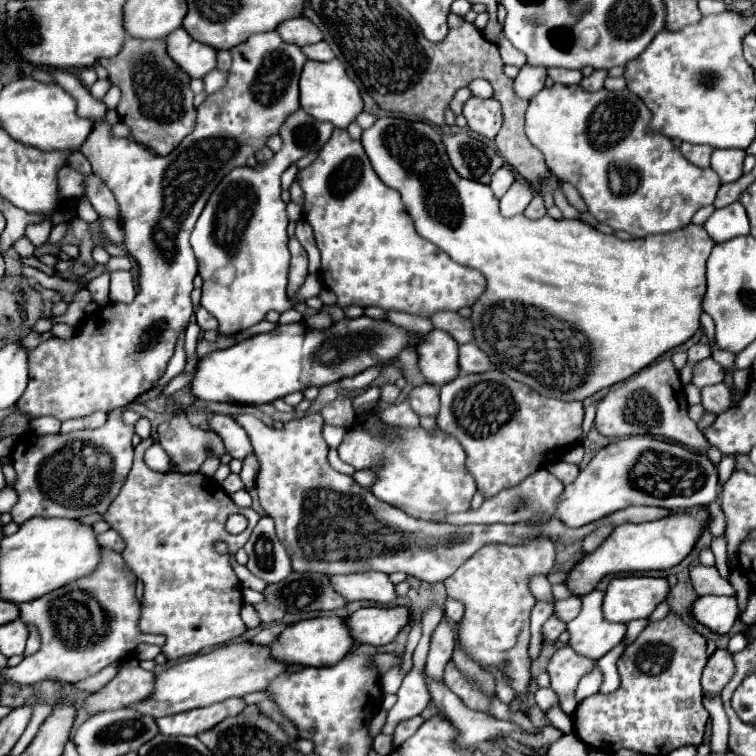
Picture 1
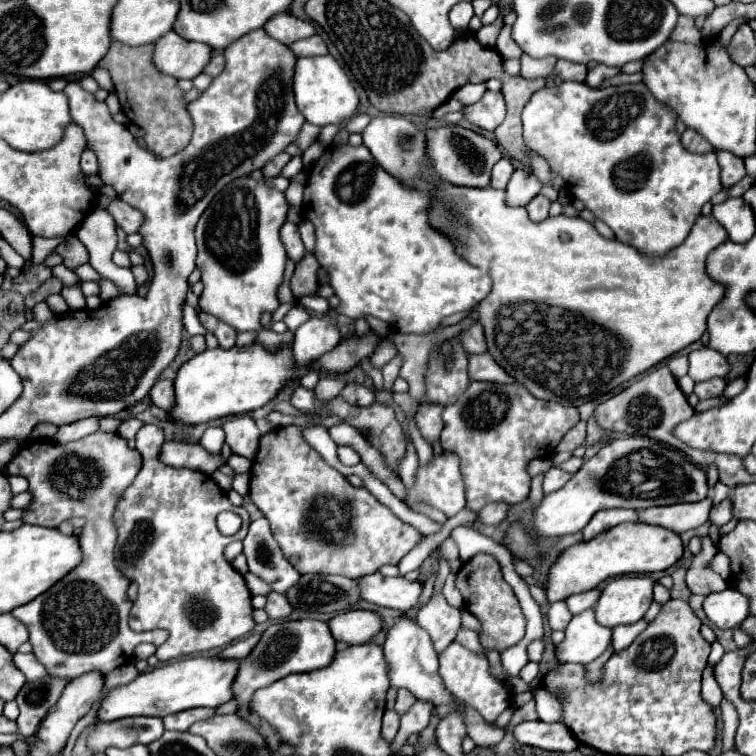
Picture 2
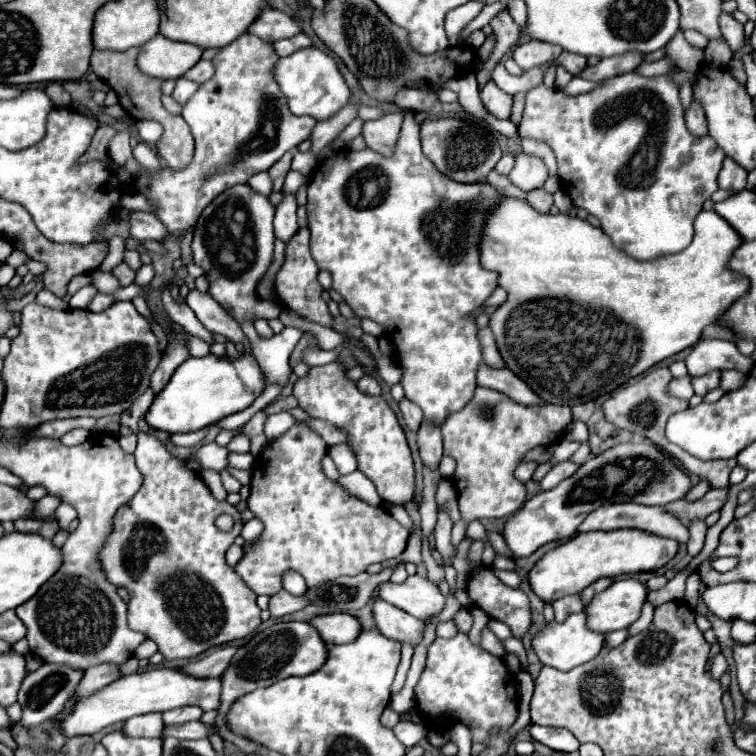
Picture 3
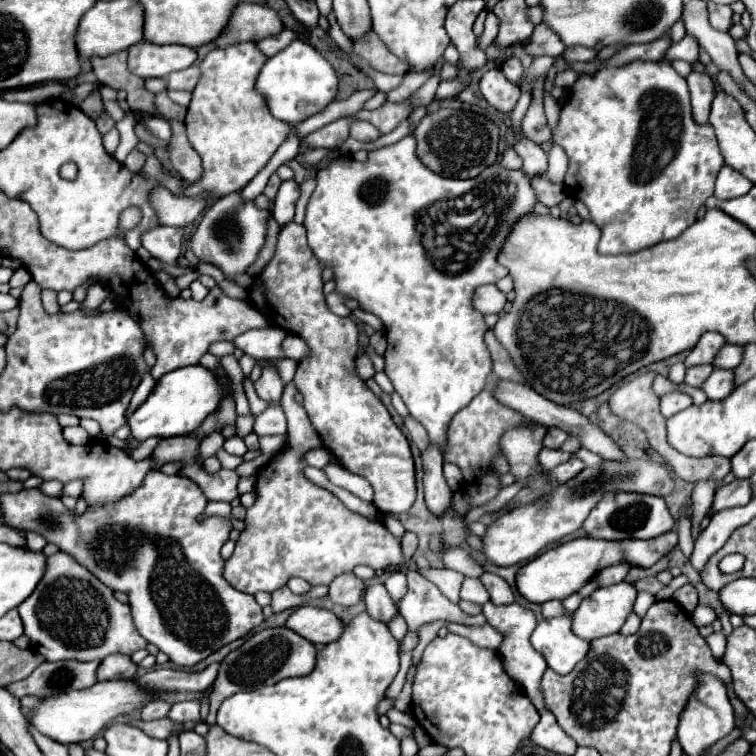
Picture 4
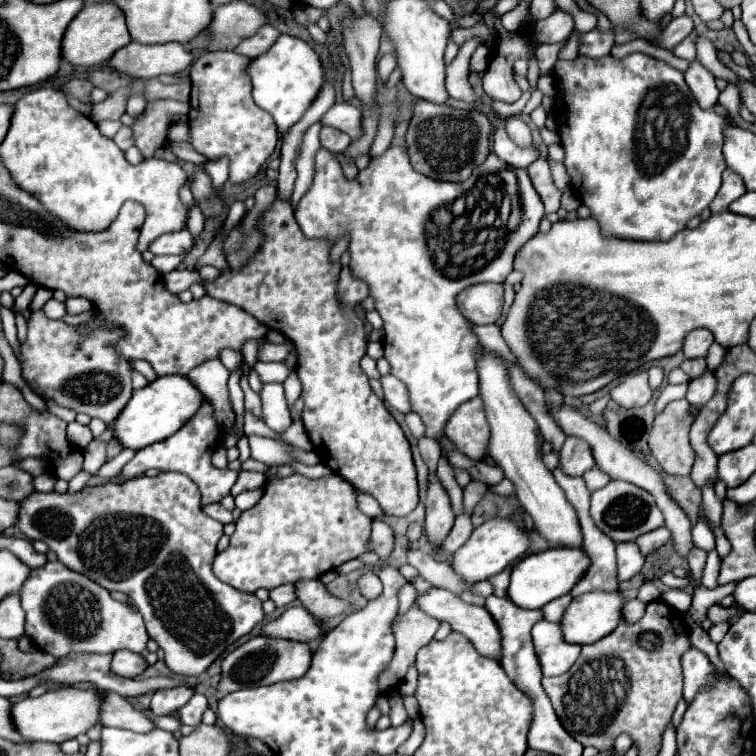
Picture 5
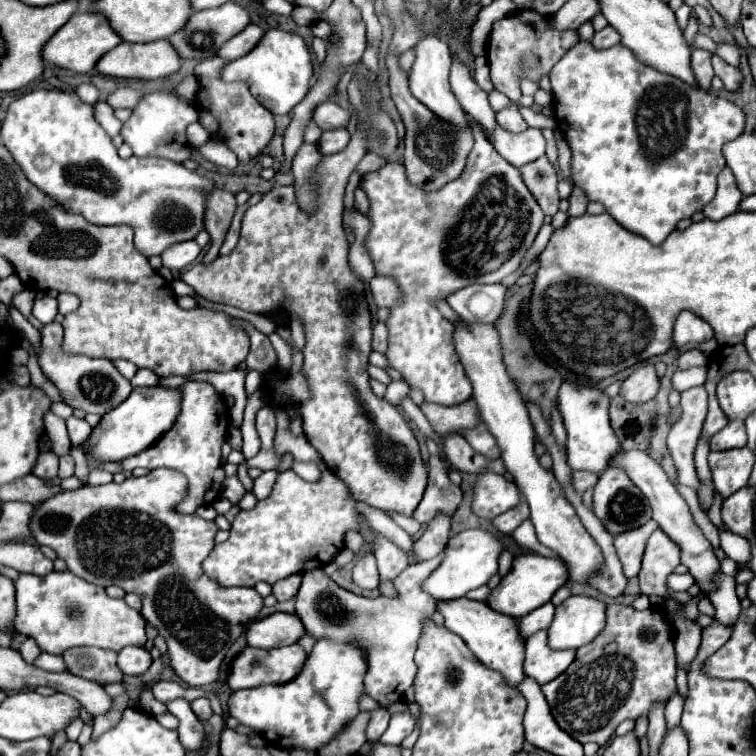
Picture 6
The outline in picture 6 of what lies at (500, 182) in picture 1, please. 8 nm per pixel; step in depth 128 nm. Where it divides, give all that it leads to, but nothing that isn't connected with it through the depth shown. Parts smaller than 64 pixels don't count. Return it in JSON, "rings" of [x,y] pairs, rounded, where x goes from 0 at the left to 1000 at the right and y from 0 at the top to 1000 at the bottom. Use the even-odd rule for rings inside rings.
{"rings":[[[635,74],[635,77],[630,77],[630,108],[638,114],[638,119],[643,119],[646,124],[653,119],[653,114],[651,114],[651,108],[648,108],[648,103],[646,103],[646,82],[643,82],[643,77],[640,74]],[[656,164],[653,175],[648,177],[648,188],[653,190],[656,201],[683,222],[712,212],[722,201],[722,185],[712,169],[677,177]]]}

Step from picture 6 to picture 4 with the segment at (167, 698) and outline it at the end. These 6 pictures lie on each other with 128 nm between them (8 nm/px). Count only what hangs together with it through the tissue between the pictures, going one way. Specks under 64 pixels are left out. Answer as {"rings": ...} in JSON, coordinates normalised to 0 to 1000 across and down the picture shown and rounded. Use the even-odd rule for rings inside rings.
{"rings":[[[198,929],[198,931],[193,931],[188,937],[185,952],[190,952],[190,955],[212,952],[212,950],[217,950],[222,944],[222,939],[225,939],[225,931],[220,931],[220,929]]]}

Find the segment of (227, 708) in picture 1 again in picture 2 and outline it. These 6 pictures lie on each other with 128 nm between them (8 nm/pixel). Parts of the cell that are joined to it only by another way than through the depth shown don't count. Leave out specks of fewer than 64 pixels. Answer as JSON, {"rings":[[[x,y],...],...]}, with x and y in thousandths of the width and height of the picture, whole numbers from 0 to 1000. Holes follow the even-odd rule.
{"rings":[[[251,937],[251,939],[220,947],[217,950],[217,963],[246,968],[257,955],[275,952],[275,950],[283,950],[283,947],[286,947],[286,937]]]}

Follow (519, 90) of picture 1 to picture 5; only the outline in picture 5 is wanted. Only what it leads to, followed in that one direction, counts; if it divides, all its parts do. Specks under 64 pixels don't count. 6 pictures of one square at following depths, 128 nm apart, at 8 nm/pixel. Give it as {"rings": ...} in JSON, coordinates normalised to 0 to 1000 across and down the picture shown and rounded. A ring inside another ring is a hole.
{"rings":[[[733,13],[725,24],[712,26],[706,34],[706,45],[717,58],[735,58],[735,56],[749,56],[757,45],[759,26],[751,16]]]}

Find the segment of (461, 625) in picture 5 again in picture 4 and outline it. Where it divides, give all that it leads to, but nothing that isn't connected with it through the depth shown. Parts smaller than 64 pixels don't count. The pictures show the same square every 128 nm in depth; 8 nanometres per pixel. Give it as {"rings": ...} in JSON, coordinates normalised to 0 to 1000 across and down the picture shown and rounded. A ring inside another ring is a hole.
{"rings":[[[540,757],[540,783],[526,799],[529,812],[534,815],[540,833],[550,836],[558,825],[574,820],[595,820],[619,828],[638,828],[643,817],[638,812],[619,815],[608,807],[606,799],[598,799],[577,772],[563,767],[556,757]]]}

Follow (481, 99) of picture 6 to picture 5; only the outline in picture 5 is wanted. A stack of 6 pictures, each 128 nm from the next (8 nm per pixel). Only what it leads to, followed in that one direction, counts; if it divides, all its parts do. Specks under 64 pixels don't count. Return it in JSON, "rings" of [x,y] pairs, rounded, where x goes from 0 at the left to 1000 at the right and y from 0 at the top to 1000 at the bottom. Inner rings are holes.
{"rings":[[[622,50],[614,58],[608,58],[608,66],[601,77],[601,82],[590,90],[590,119],[598,130],[622,135],[622,138],[632,138],[635,132],[627,127],[627,119],[619,108],[619,85],[622,85],[622,74],[630,69],[630,63],[640,58],[638,50]]]}

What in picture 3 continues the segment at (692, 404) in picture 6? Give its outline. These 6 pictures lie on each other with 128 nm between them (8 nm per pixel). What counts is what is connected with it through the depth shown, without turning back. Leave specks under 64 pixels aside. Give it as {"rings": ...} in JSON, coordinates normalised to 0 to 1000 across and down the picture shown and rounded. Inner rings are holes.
{"rings":[[[958,489],[955,492],[955,508],[952,508],[952,513],[966,519],[966,516],[979,513],[984,505],[987,505],[987,495],[974,492],[974,489]]]}

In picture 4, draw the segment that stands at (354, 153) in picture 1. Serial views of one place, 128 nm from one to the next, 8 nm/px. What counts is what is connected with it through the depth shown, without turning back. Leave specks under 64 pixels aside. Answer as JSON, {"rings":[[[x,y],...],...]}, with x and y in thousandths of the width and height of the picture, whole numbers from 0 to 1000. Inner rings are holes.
{"rings":[[[537,180],[519,193],[487,201],[484,214],[455,206],[442,212],[434,222],[421,225],[418,251],[410,259],[402,291],[407,323],[415,339],[429,352],[442,357],[444,386],[474,397],[476,407],[497,415],[508,426],[513,447],[508,492],[519,503],[521,516],[532,524],[542,548],[563,566],[569,585],[582,593],[587,593],[590,569],[598,550],[638,519],[646,497],[651,495],[648,466],[640,455],[640,439],[646,431],[640,418],[624,405],[627,384],[640,376],[653,376],[672,362],[672,357],[659,349],[656,339],[677,296],[688,286],[704,280],[709,267],[701,238],[688,225],[677,228],[661,220],[648,220],[638,230],[653,230],[656,241],[643,238],[632,243],[632,233],[627,238],[577,233],[577,228],[556,217],[548,180]],[[624,251],[632,251],[632,278],[616,283],[616,288],[608,288],[614,294],[624,288],[622,299],[598,299],[593,288],[608,286],[601,275],[601,265]]]}

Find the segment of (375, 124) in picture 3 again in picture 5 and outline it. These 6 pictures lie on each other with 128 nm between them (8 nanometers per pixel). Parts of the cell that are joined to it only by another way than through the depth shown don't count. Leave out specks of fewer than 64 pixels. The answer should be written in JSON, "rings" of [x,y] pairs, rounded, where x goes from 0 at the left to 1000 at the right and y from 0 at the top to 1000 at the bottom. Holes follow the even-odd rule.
{"rings":[[[635,61],[622,82],[622,95],[640,95],[646,90],[646,63]],[[463,138],[463,140],[439,140],[426,153],[426,164],[429,167],[447,169],[447,172],[458,175],[466,185],[474,185],[476,183],[476,175],[479,175],[476,143],[471,143],[468,138]]]}

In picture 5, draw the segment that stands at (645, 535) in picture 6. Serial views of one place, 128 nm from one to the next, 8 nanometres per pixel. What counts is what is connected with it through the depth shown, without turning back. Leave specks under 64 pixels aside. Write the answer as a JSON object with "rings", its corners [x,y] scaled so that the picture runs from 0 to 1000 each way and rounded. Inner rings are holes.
{"rings":[[[839,717],[815,720],[815,733],[817,733],[817,767],[820,770],[833,767],[836,762],[849,757],[852,735]]]}

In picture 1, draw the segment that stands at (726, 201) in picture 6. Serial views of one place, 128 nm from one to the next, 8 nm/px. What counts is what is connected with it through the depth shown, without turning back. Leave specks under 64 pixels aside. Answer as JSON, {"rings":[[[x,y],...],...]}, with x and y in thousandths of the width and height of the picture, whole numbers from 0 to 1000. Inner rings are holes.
{"rings":[[[944,198],[942,201],[942,225],[952,233],[952,238],[971,241],[981,233],[981,214],[987,201],[984,198]]]}

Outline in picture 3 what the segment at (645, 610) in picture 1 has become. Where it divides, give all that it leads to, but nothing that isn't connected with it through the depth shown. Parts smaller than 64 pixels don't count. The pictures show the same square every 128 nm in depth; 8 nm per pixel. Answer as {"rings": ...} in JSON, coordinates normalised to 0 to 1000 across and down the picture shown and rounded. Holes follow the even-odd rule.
{"rings":[[[812,767],[778,799],[778,831],[796,839],[831,831],[844,820],[854,786],[854,775],[847,767]]]}

